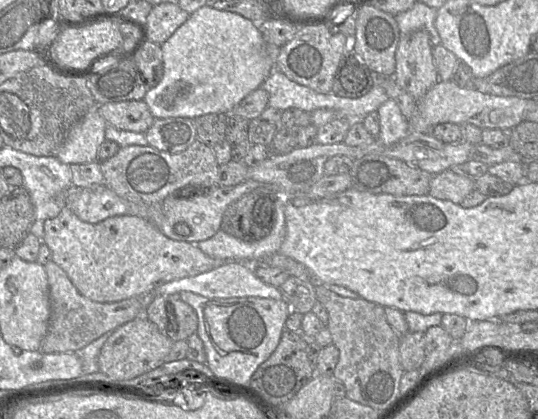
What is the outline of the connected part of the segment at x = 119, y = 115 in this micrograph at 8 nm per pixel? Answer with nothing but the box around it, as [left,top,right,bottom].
[98,100,155,134]

